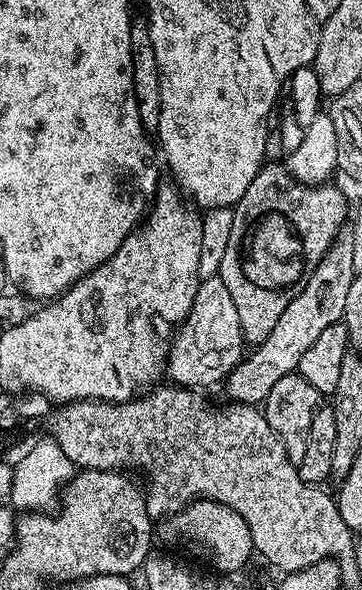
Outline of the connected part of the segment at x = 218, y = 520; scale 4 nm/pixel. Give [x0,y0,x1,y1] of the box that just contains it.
[155,498,254,574]

